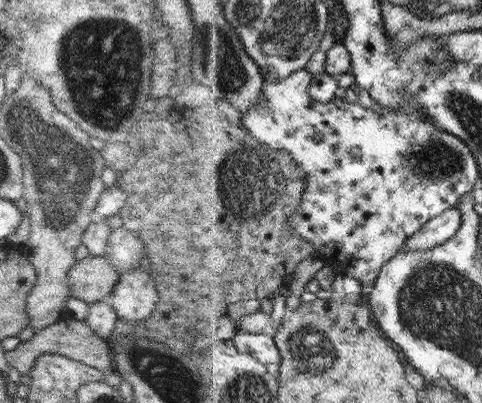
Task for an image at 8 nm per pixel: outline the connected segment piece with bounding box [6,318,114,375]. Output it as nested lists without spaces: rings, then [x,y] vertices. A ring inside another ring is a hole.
[[[62,318],[56,324],[46,326],[44,330],[35,333],[30,340],[21,341],[14,350],[6,352],[6,358],[8,358],[10,367],[14,366],[21,375],[29,375],[31,368],[35,365],[36,358],[46,352],[67,356],[72,360],[92,366],[103,374],[110,371],[114,364],[112,348],[106,339],[94,333],[86,322],[75,318]]]

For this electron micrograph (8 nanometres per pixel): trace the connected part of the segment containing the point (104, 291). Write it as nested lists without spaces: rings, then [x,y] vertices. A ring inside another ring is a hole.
[[[88,256],[70,268],[69,293],[89,305],[109,300],[120,275],[106,256]]]

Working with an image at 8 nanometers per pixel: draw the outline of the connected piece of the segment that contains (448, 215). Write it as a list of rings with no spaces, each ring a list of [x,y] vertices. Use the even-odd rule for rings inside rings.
[[[459,206],[446,211],[425,224],[418,234],[414,234],[408,240],[405,247],[409,250],[432,250],[444,245],[460,230],[462,216],[464,216],[464,211]]]

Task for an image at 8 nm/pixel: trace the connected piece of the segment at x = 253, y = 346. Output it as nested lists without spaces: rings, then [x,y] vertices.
[[[235,331],[231,333],[238,348],[237,355],[255,358],[268,366],[268,372],[280,380],[280,364],[283,361],[282,353],[274,334],[246,333]]]

